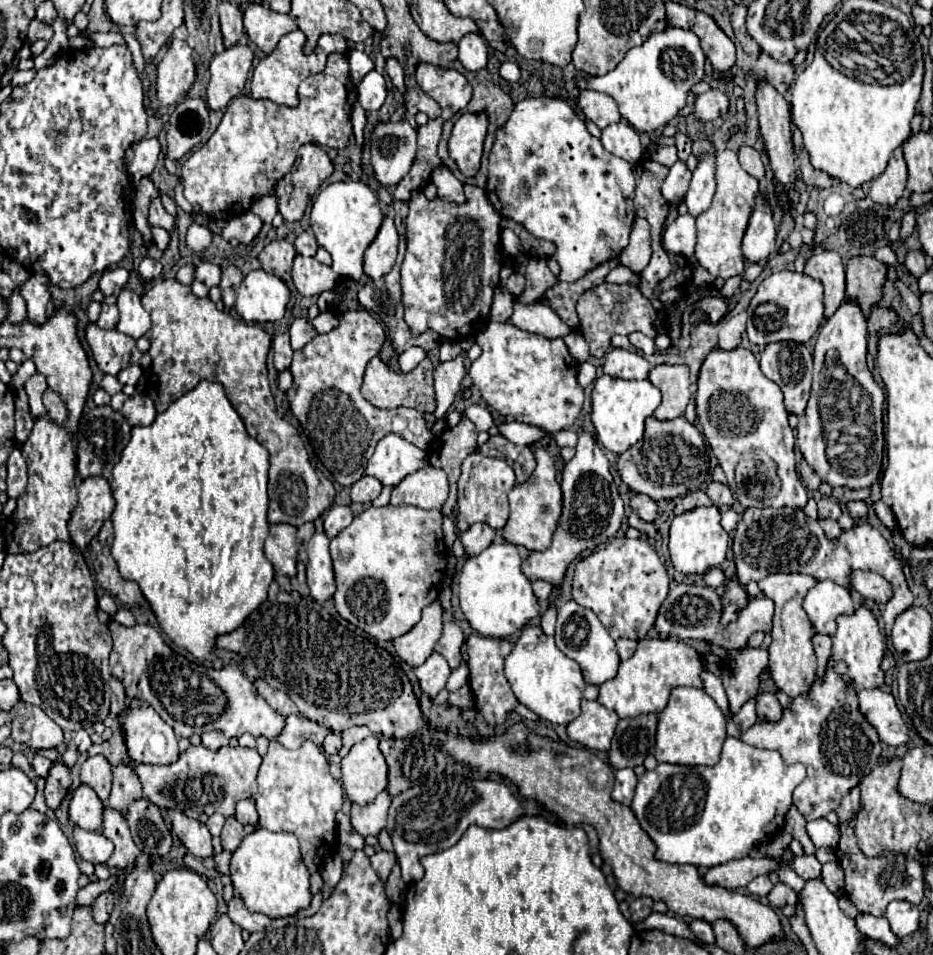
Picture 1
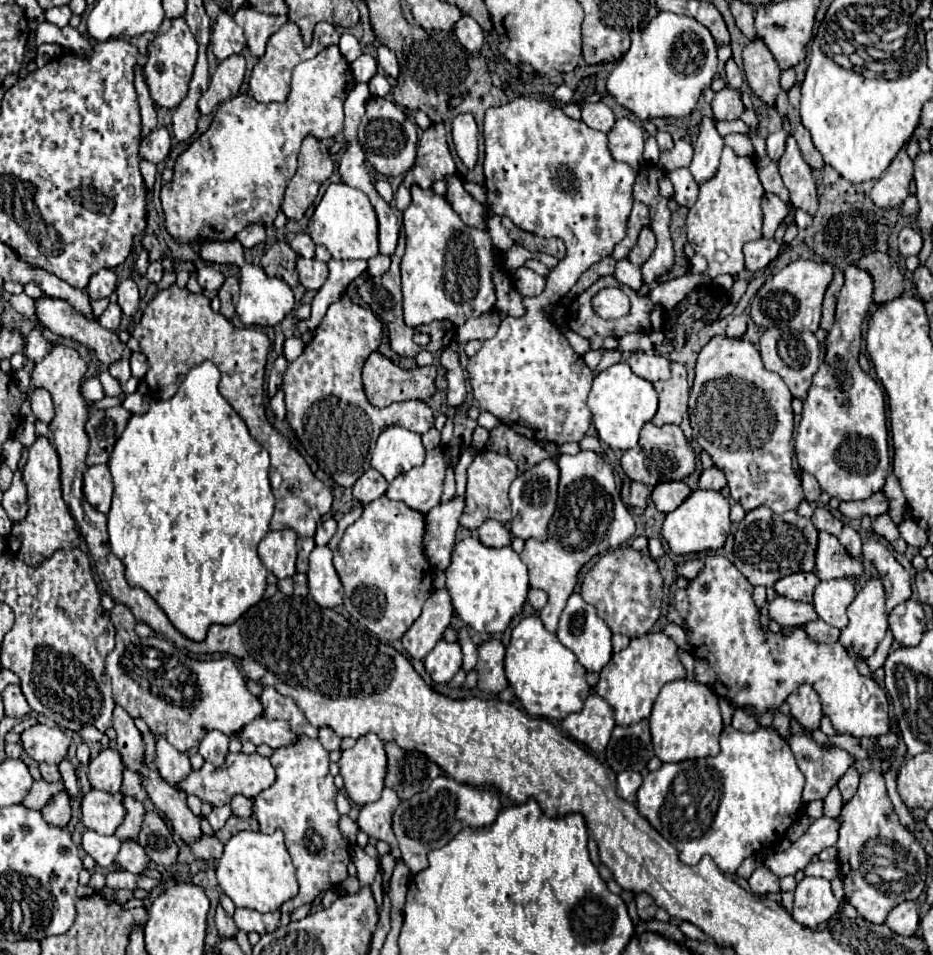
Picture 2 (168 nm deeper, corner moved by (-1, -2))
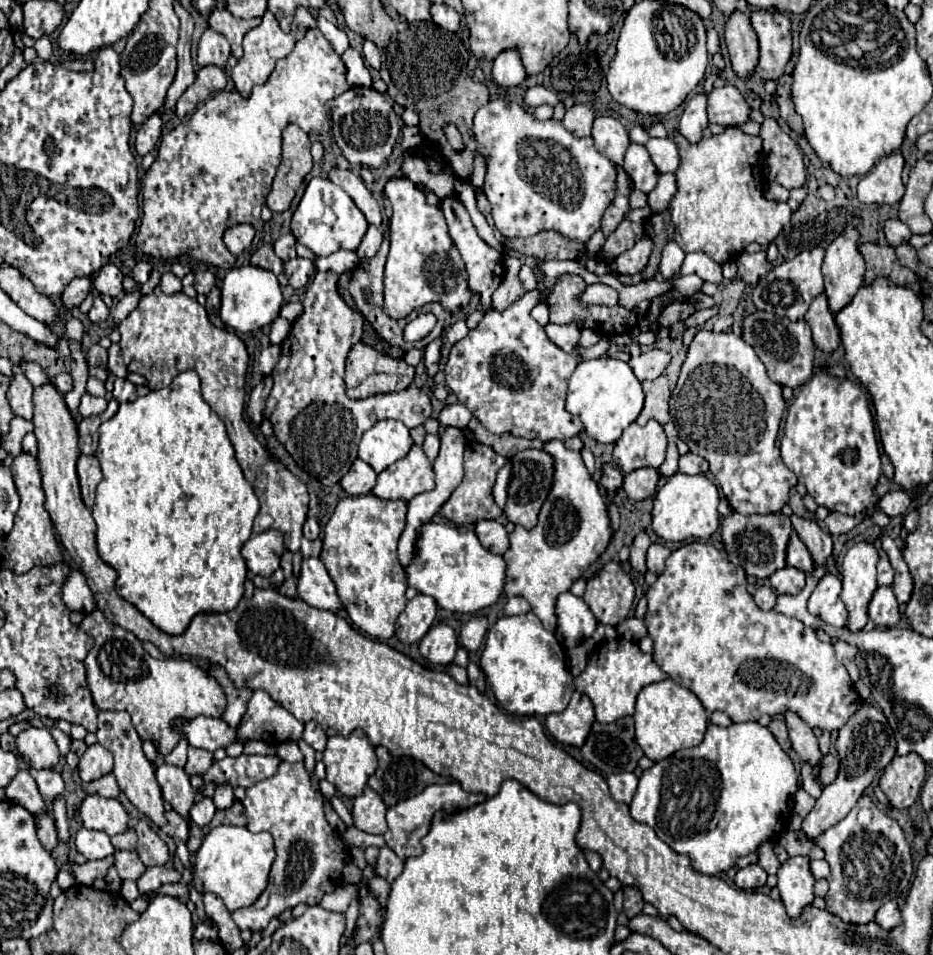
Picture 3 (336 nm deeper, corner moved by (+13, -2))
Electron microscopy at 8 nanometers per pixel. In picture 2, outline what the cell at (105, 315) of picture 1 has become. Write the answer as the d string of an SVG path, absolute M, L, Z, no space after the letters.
M111 303L105 313L99 317L99 323L105 327L105 329L111 329L111 331L117 331L119 329L119 323L121 323L121 309L117 303Z

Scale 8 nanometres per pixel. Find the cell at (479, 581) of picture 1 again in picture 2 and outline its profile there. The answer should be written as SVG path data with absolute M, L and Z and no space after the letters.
M467 537L455 545L451 565L445 575L447 591L457 615L479 633L503 633L527 603L527 567L511 547L489 549L481 545L479 539Z

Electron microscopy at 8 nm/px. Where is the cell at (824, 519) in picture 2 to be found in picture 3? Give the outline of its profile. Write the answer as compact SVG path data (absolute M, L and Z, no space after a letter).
M791 515L791 523L793 523L793 529L797 531L799 539L805 543L805 547L811 553L813 569L825 565L825 561L833 555L831 535L815 519Z

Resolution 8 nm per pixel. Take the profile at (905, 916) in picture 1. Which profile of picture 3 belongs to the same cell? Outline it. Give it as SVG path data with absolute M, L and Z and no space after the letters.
M887 901L887 903L877 911L875 921L877 921L883 929L893 929L895 925L899 925L899 921L901 921L901 911L899 911L897 901Z

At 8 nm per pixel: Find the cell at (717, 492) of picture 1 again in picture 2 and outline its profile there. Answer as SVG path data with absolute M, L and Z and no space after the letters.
M717 467L705 469L705 471L701 473L701 477L699 477L699 487L705 489L705 491L707 491L707 489L711 489L711 491L721 491L725 485L727 485L725 475L723 475L723 471L719 471Z

